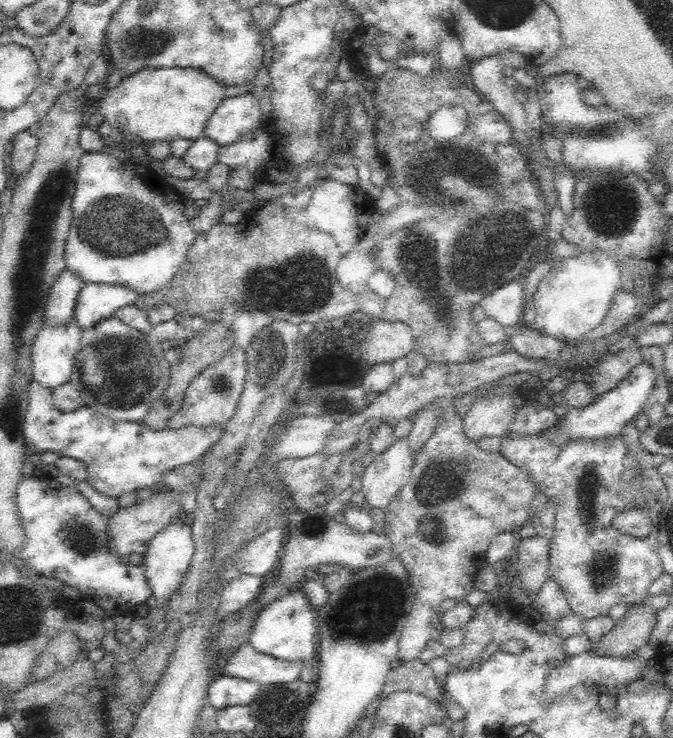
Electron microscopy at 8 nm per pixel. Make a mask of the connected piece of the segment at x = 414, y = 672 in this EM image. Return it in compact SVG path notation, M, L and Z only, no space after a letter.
M421 658L413 661L401 661L398 667L391 669L381 697L399 690L415 691L430 700L440 702L445 697L435 679L435 674L430 671L428 663L422 662Z

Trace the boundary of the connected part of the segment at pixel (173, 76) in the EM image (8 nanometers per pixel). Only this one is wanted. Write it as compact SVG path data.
M152 66L124 77L114 88L105 88L98 98L96 108L106 124L124 132L132 140L142 143L171 143L178 138L184 138L193 141L205 136L204 126L220 101L224 100L225 88L226 86L218 84L198 69L180 70L180 67L174 67L168 70Z

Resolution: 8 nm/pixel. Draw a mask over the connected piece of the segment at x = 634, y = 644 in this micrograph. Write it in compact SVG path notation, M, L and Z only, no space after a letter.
M646 603L627 606L625 615L616 620L608 634L594 642L592 651L599 655L628 657L648 644L649 636L657 621L657 610Z

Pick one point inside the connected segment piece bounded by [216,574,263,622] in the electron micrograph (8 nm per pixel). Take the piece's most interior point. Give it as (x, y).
(239, 592)

